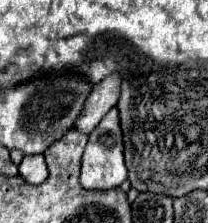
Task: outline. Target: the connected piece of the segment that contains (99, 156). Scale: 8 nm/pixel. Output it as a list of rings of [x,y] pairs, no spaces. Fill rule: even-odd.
[[[113,108],[89,134],[89,142],[85,146],[81,160],[81,186],[85,190],[111,190],[117,188],[125,178],[127,178],[127,168],[123,162],[123,136],[121,136],[117,108]]]

